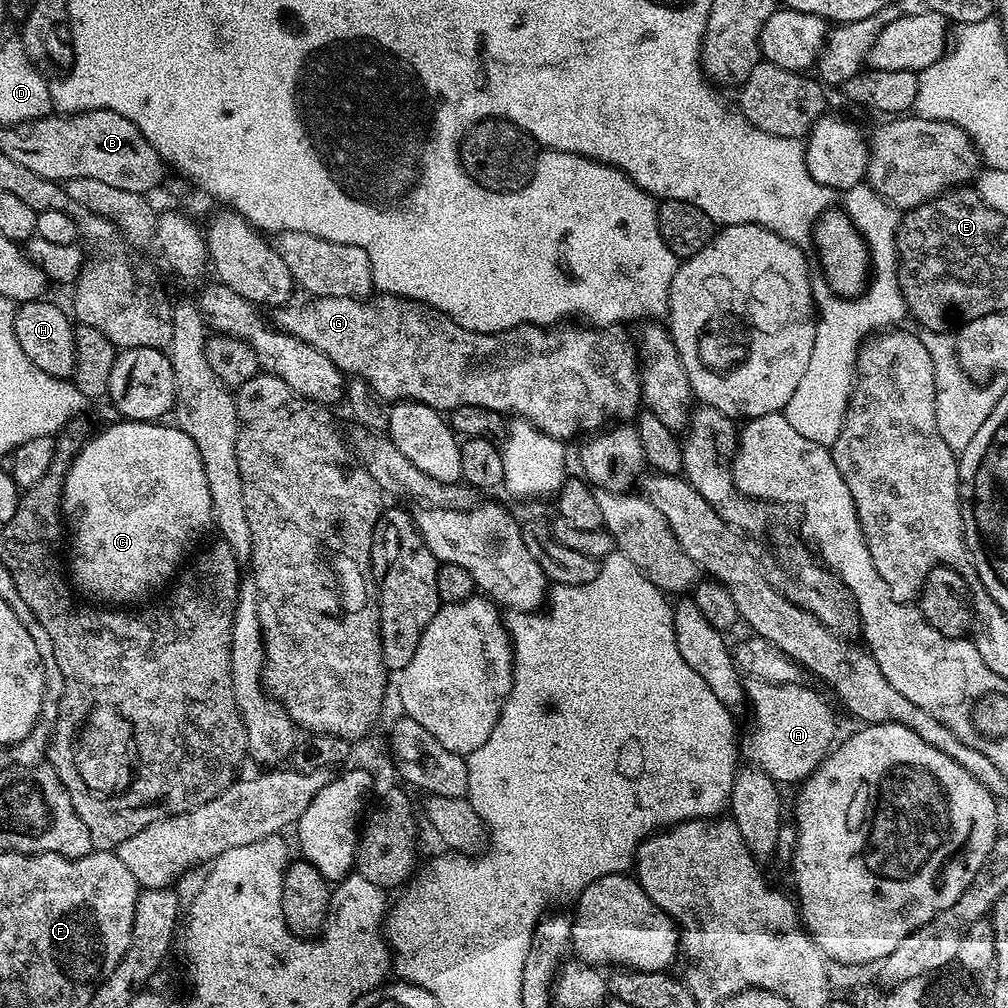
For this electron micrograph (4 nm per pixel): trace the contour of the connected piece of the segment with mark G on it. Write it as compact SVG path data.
M376 294L371 298L364 299L317 296L307 302L309 304L304 304L301 308L292 308L293 306L277 307L273 311L276 313L270 316L271 323L279 328L280 331L298 338L302 342L314 346L314 350L326 354L326 358L330 358L330 362L334 362L334 366L338 366L341 372L349 377L365 380L376 391L376 395L385 402L413 400L437 410L451 410L462 406L482 406L501 414L513 412L511 414L513 417L529 420L534 427L542 430L547 436L553 436L555 440L565 442L571 441L571 436L576 436L579 432L592 434L605 426L611 425L613 422L631 421L642 408L638 348L633 341L631 344L622 333L616 332L620 330L601 330L596 326L583 326L584 328L564 328L568 326L560 326L555 330L541 330L539 327L530 324L519 324L517 328L511 328L505 332L471 332L462 326L458 326L452 320L449 320L447 316L441 316L440 313L431 310L425 311L421 305L411 300L405 300L403 296Z

